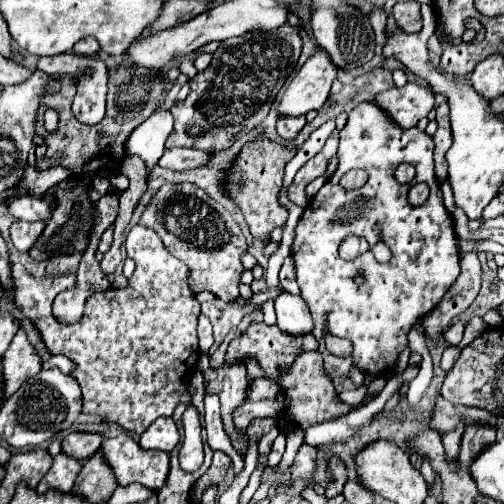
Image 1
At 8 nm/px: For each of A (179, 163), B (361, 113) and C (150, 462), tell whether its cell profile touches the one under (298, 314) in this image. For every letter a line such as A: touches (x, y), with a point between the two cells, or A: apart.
A: apart
B: touches (309, 310)
C: apart

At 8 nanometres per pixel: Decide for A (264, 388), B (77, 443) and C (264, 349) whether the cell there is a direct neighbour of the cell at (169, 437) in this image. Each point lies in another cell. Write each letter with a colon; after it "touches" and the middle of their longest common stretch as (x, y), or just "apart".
A: apart
B: apart
C: apart

